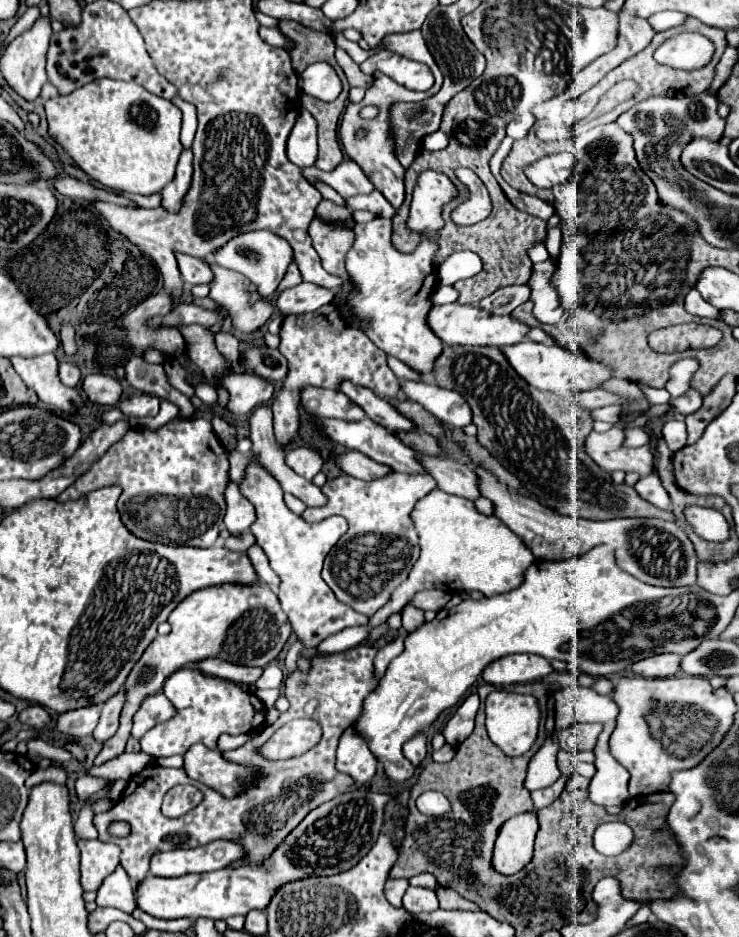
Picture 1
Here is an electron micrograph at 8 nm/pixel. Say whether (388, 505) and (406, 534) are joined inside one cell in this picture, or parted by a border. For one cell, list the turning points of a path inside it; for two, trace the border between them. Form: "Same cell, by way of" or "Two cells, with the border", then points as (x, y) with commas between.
Same cell, by way of (394, 523)

